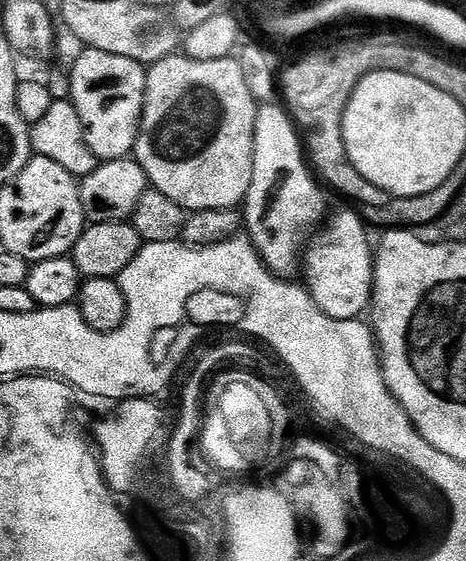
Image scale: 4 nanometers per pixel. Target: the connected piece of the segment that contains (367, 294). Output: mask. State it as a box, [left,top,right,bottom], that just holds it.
[303,213,375,321]

